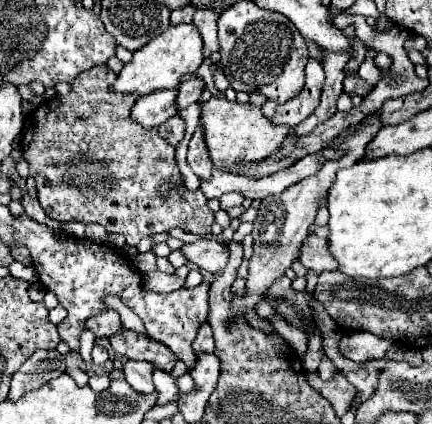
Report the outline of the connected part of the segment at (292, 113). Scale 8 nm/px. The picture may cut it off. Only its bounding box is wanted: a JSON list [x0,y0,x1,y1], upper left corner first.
[262,58,324,130]

